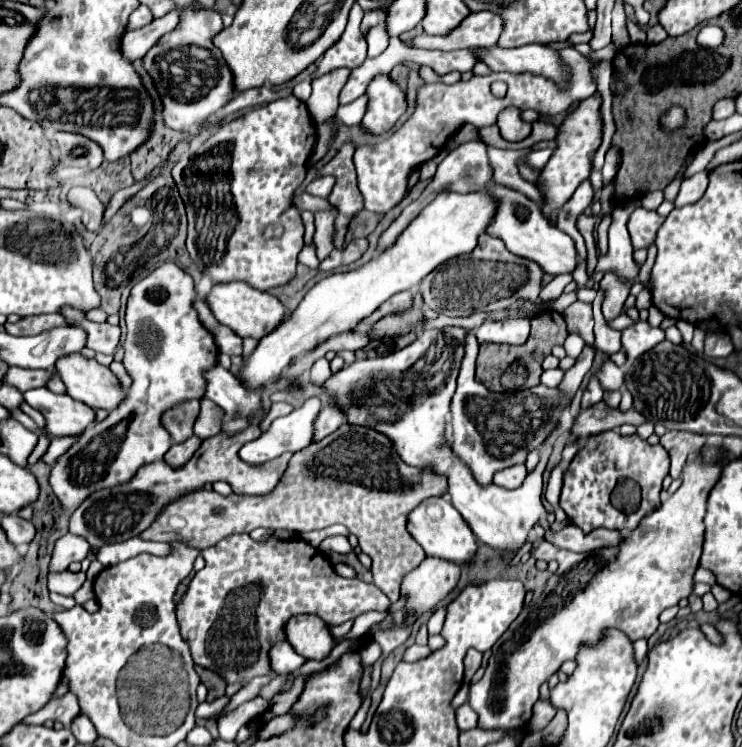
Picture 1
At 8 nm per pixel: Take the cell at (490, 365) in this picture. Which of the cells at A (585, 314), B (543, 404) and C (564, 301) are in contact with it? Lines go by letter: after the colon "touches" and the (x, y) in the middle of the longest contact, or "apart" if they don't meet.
A: touches (565, 323)
B: touches (491, 389)
C: touches (555, 311)

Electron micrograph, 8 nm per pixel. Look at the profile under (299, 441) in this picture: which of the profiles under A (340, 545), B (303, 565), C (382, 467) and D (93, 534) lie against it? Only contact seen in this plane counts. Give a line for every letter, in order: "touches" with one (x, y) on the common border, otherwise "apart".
A: apart
B: apart
C: touches (303, 448)
D: touches (258, 464)

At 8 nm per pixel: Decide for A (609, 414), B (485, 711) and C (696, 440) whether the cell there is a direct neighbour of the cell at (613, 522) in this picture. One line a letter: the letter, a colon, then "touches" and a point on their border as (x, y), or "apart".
A: touches (599, 433)
B: touches (645, 515)
C: touches (668, 459)

